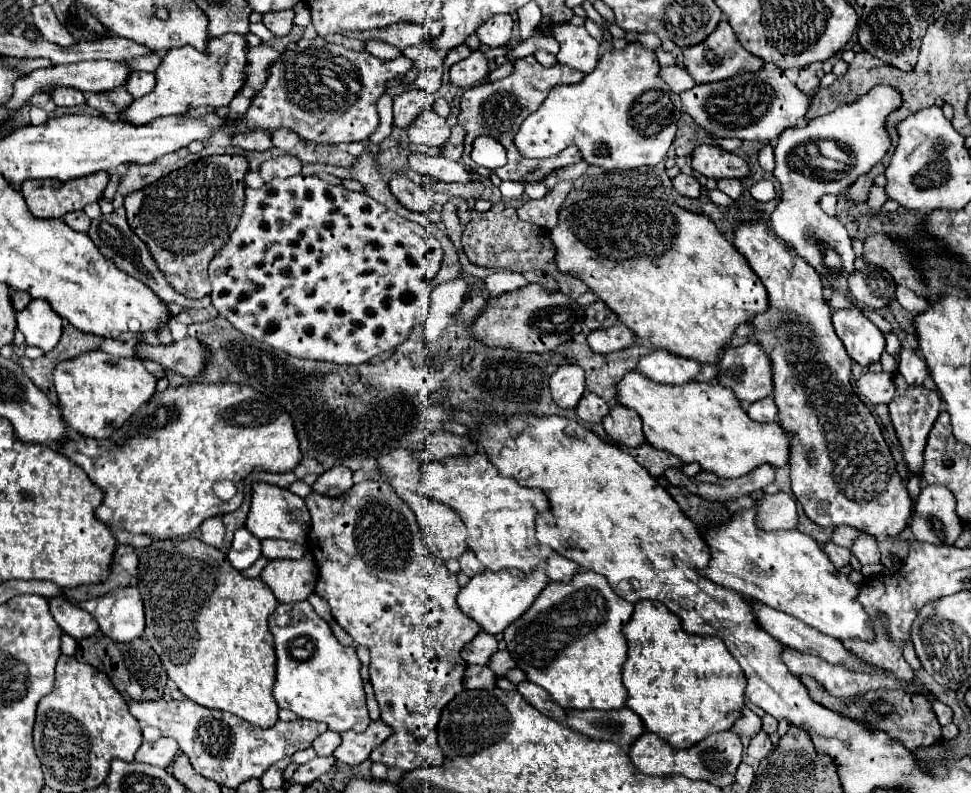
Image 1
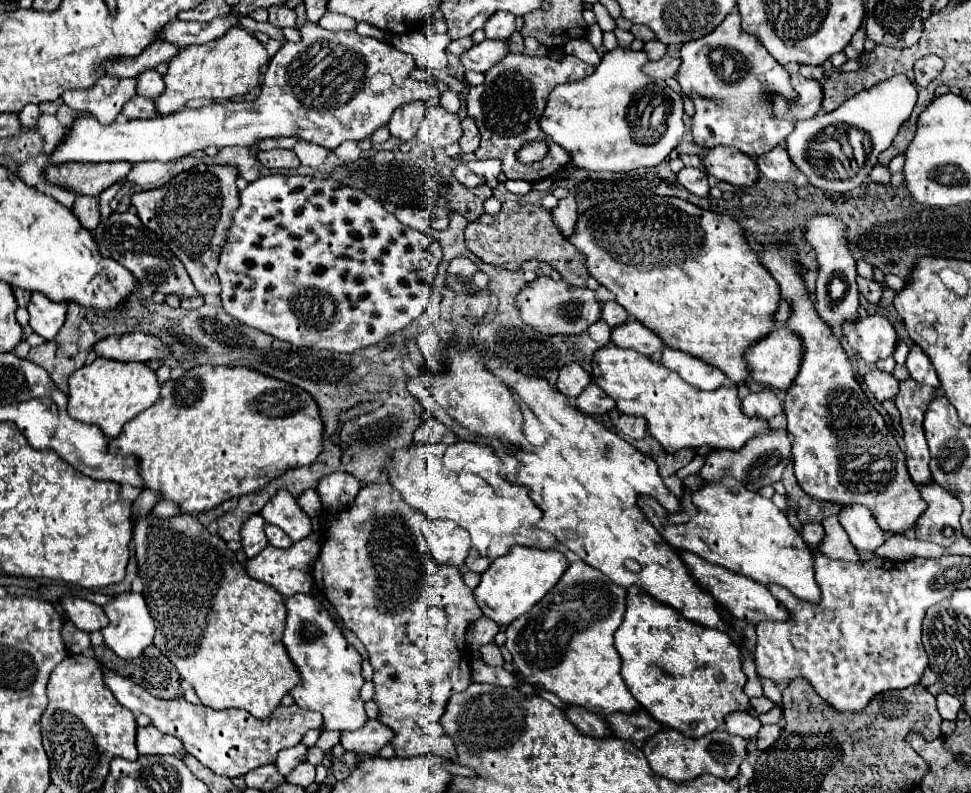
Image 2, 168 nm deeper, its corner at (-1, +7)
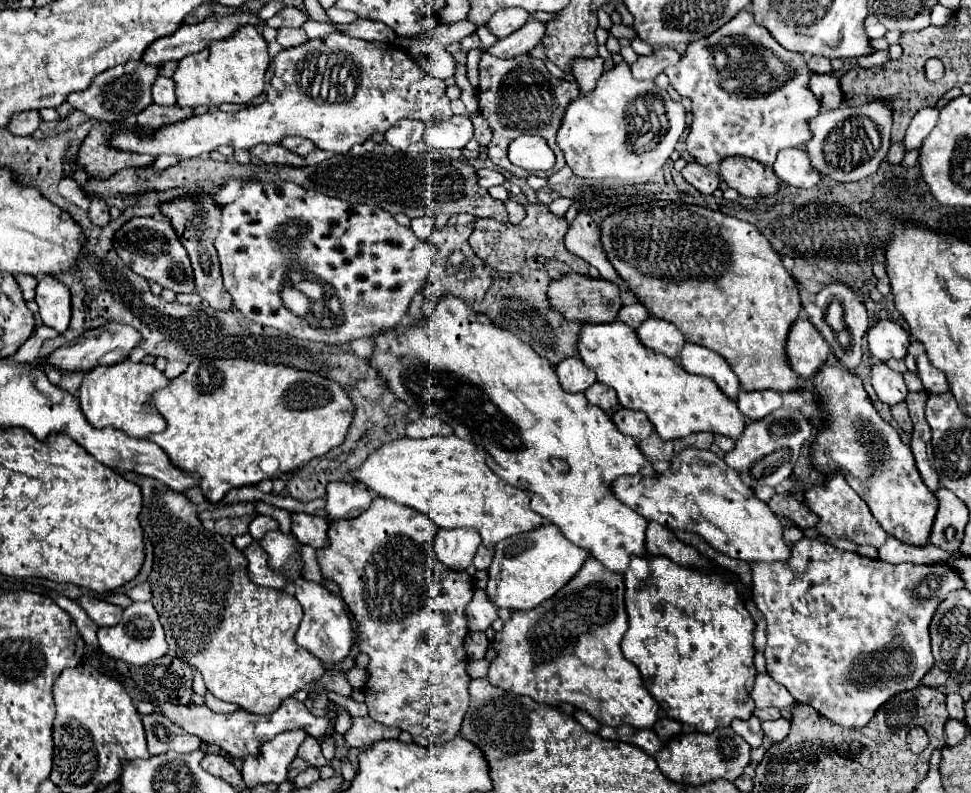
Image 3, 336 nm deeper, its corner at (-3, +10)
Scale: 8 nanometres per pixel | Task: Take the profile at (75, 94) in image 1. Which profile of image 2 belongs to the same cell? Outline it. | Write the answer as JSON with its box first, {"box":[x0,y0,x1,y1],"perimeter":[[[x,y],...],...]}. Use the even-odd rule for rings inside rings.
{"box":[63,76,135,124],"perimeter":[[[105,76],[99,78],[91,88],[63,92],[63,102],[73,110],[89,112],[97,120],[103,120],[103,124],[111,124],[133,94],[135,78],[119,80]]]}

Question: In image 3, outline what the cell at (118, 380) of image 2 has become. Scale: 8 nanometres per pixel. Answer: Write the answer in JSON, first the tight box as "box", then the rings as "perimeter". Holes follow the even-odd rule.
{"box":[79,361,169,439],"perimeter":[[[121,361],[109,367],[91,369],[89,373],[85,373],[81,389],[79,389],[83,415],[97,429],[115,427],[125,431],[129,437],[147,439],[151,433],[161,433],[167,425],[165,419],[155,411],[155,407],[151,409],[153,393],[163,389],[167,383],[169,383],[167,377],[147,363]]]}

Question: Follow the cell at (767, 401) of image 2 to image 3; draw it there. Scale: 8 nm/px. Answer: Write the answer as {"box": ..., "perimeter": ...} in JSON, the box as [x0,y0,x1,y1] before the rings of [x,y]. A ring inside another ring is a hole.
{"box":[737,391,781,419],"perimeter":[[[741,391],[737,397],[737,407],[747,419],[763,419],[781,407],[781,393],[777,391]]]}

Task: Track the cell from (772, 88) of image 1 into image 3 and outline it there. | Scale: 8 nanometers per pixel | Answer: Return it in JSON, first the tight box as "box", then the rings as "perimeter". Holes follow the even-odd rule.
{"box":[809,73,845,111],"perimeter":[[[813,73],[809,87],[813,89],[813,93],[817,93],[817,97],[821,97],[821,111],[839,107],[845,101],[839,87],[839,77],[835,73],[825,73],[825,75]]]}

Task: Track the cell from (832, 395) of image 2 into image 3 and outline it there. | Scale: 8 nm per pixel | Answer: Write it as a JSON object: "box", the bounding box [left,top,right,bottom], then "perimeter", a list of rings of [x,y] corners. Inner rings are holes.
{"box":[813,363,937,545],"perimeter":[[[829,363],[813,383],[821,399],[821,409],[827,413],[825,431],[817,433],[813,443],[815,467],[823,475],[843,473],[889,535],[909,545],[927,545],[937,515],[937,497],[921,481],[911,447],[875,411],[857,375]]]}

